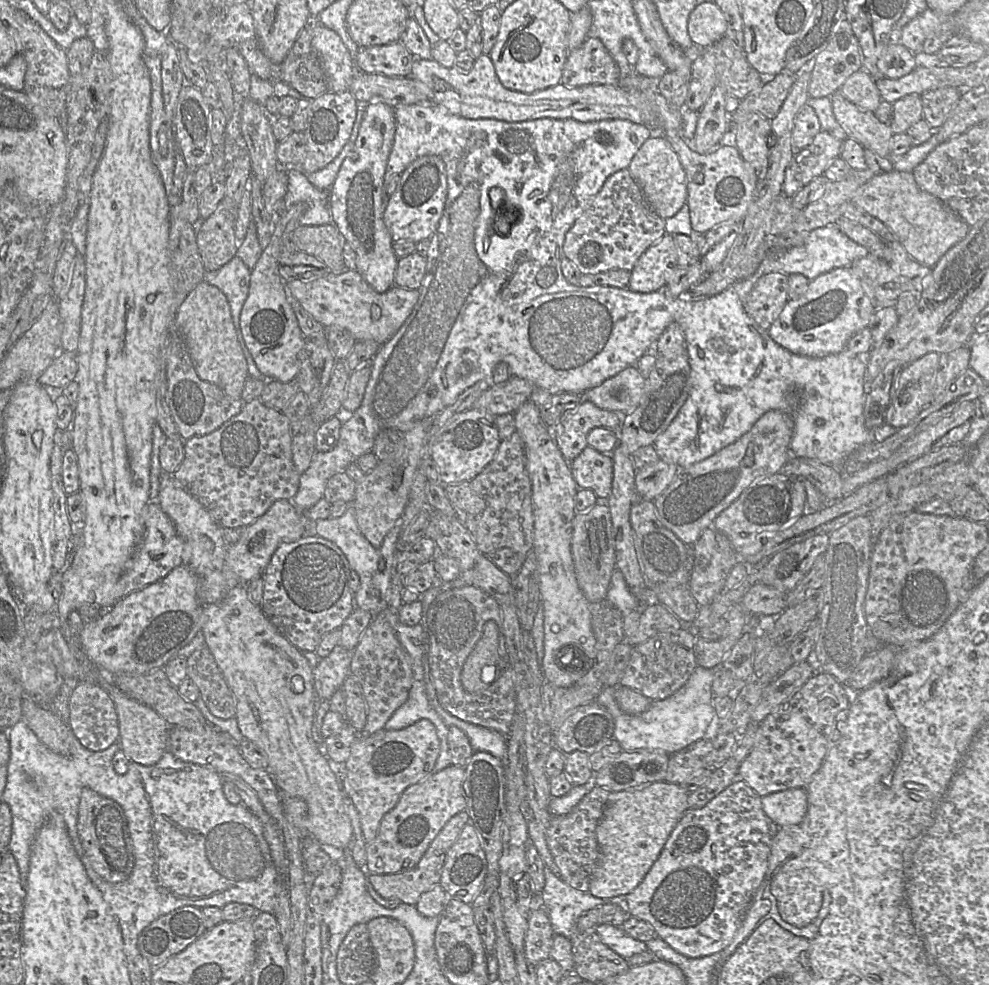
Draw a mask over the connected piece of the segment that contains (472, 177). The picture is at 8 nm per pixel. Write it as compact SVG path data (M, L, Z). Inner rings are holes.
M435 103L403 104L396 106L394 108L394 117L394 141L388 158L383 184L384 206L388 197L396 190L402 173L414 160L425 155L439 156L445 163L447 173L448 192L445 213L448 215L449 228L445 235L439 234L436 231L428 240L427 265L425 275L418 289L418 301L400 329L381 346L373 358L370 378L360 407L341 425L339 440L335 448L328 452L316 452L309 468L300 475L299 488L292 502L302 516L323 498L326 484L334 474L344 472L349 465L355 464L355 461L360 456L372 451L374 441L380 431L384 429L397 429L401 432L406 432L422 420L433 418L446 406L452 404L462 392L478 381L491 381L493 369L499 362L505 362L509 366L512 376L523 378L533 385L534 390L529 400L541 407L546 405L555 394L574 393L583 395L586 391L601 385L605 380L615 376L626 367L635 366L638 359L655 344L662 332L673 322L680 325L685 336L686 353L691 368L692 387L687 400L680 408L676 417L653 443L661 460L673 463L679 468L687 468L701 462L739 439L751 429L763 414L770 410L779 410L790 416L793 420L794 432L790 443L792 457L810 458L826 465L838 467L857 448L874 442L873 431L866 426L864 415L867 393L866 357L850 352L841 352L821 358L813 358L794 354L777 344L769 336L768 332L747 314L745 309L745 301L755 283L760 278L759 275L756 275L758 270L750 277L732 284L724 291L701 299L674 298L665 294L664 291L640 293L634 292L628 287L616 288L598 285L580 287L570 284L565 279L561 270L561 262L565 257L563 244L567 232L592 203L608 177L617 171L627 169L636 152L651 136L650 130L646 126L621 119L591 122L553 118L540 118L521 122L506 122L495 119L467 119L453 115ZM493 219L497 221L497 224L504 231L501 229L497 231L496 226L493 225Z

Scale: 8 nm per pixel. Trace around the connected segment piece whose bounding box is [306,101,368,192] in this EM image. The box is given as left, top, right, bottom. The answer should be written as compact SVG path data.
M358 102L358 110L355 123L353 125L353 129L350 135L350 138L346 145L343 147L339 155L327 166L322 168L319 171L306 175L308 180L316 186L319 190L329 192L332 185L334 184L342 162L347 157L347 155L351 152L355 145L355 141L359 134L359 129L361 122L363 120L363 116L366 110L367 103Z

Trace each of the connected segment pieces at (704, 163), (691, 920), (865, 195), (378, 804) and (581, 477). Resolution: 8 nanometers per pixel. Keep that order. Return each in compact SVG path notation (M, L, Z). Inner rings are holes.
M663 130L662 137L677 154L686 175L690 225L695 234L704 234L726 221L742 221L750 204L758 174L740 156L736 147L719 145L712 152L699 154L688 147L679 130Z
M740 777L729 785L725 790L708 802L704 807L699 809L690 809L684 813L680 821L677 823L671 834L669 835L662 851L655 860L643 880L639 885L625 896L614 898L624 898L620 902L612 902L620 904L627 914L642 919L649 923L655 930L657 937L664 940L674 950L690 958L699 958L717 954L724 950L733 940L739 924L748 909L754 894L763 882L765 874L769 867L770 852L773 838L770 835L770 822L772 822L765 814L761 797Z
M892 170L875 174L859 187L851 202L880 220L905 251L920 264L933 268L955 244L963 240L970 226L940 199L919 188L912 173Z
M428 719L418 720L412 725L405 727L403 729L399 729L399 730L386 730L383 728L382 730L372 735L369 735L369 736L360 736L359 732L357 733L357 739L355 743L353 744L351 748L350 756L345 763L345 774L346 775L345 775L345 778L342 777L342 790L343 790L343 793L351 799L355 808L357 809L359 819L360 819L360 825L361 825L362 832L364 835L364 839L367 843L372 842L373 839L376 837L382 818L387 812L389 812L392 808L395 807L395 805L399 801L399 798L404 792L404 790L408 788L409 786L422 781L423 779L425 779L431 773L434 772L434 767L435 767L437 758L439 756L439 752L440 752L440 740L439 740L434 724Z
M591 446L570 462L572 476L578 489L589 489L596 497L605 501L612 489L612 453L601 453Z

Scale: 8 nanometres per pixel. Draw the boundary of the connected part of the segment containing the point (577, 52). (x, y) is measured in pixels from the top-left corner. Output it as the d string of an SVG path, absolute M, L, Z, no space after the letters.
M588 37L578 48L569 51L560 83L566 87L618 85L620 70L598 38Z

